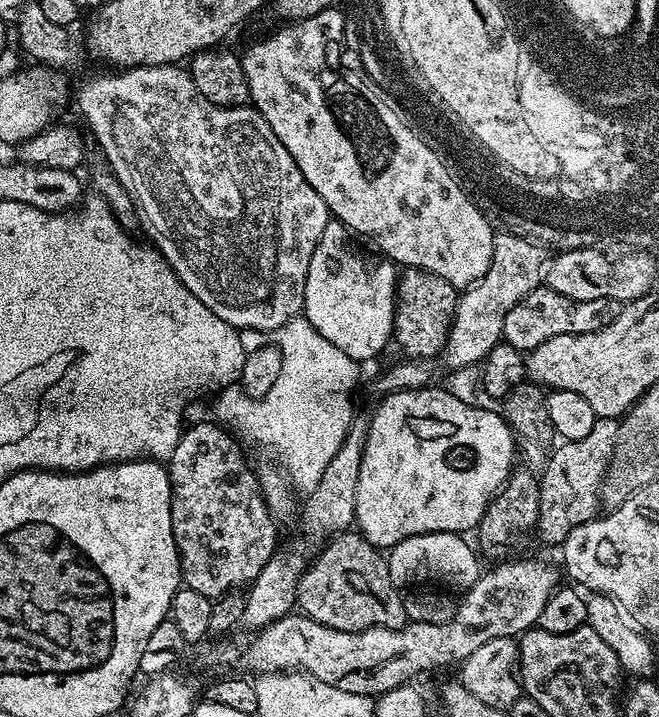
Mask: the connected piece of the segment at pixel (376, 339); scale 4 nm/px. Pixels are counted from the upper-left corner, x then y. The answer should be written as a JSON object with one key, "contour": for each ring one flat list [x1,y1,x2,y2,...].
{"contour":[[329,219,322,238,318,238,318,246,314,246,314,258,310,258,302,315,326,342,334,342,342,354,365,362,374,359,393,339,398,268,387,258,375,260,367,256,352,245,351,239,341,220]]}

